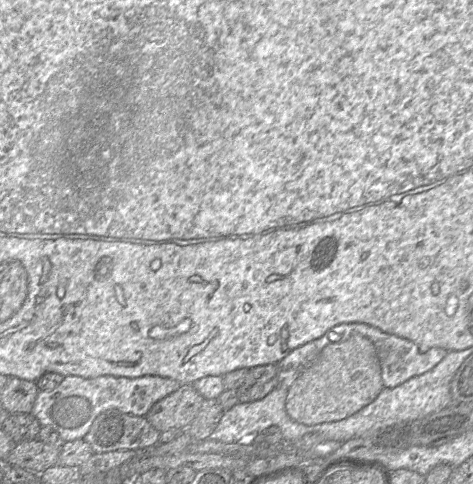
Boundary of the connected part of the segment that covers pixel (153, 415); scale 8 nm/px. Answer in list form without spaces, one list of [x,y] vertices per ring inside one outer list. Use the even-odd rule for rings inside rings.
[[[182,384],[179,389],[157,401],[145,417],[159,431],[187,429],[203,402],[204,398],[191,384]]]

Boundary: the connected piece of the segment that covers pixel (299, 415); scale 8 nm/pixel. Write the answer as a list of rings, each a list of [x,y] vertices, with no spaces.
[[[360,334],[328,344],[315,361],[288,388],[287,414],[306,425],[336,421],[370,404],[384,388],[381,366],[373,343]]]

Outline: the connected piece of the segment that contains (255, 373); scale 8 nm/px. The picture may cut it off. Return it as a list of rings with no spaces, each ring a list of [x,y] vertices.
[[[264,364],[250,368],[248,376],[236,390],[241,403],[251,402],[264,398],[277,385],[277,365]]]

